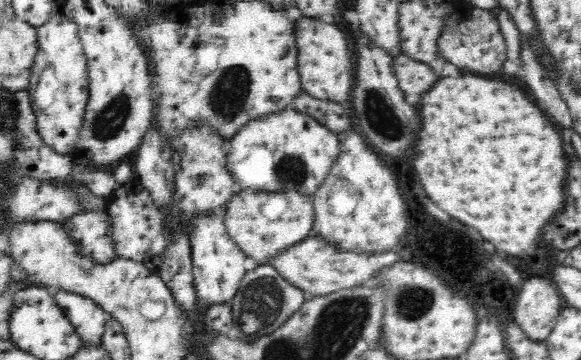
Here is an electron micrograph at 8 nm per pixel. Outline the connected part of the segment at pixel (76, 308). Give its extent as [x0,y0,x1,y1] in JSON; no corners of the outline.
[53,290,108,344]

